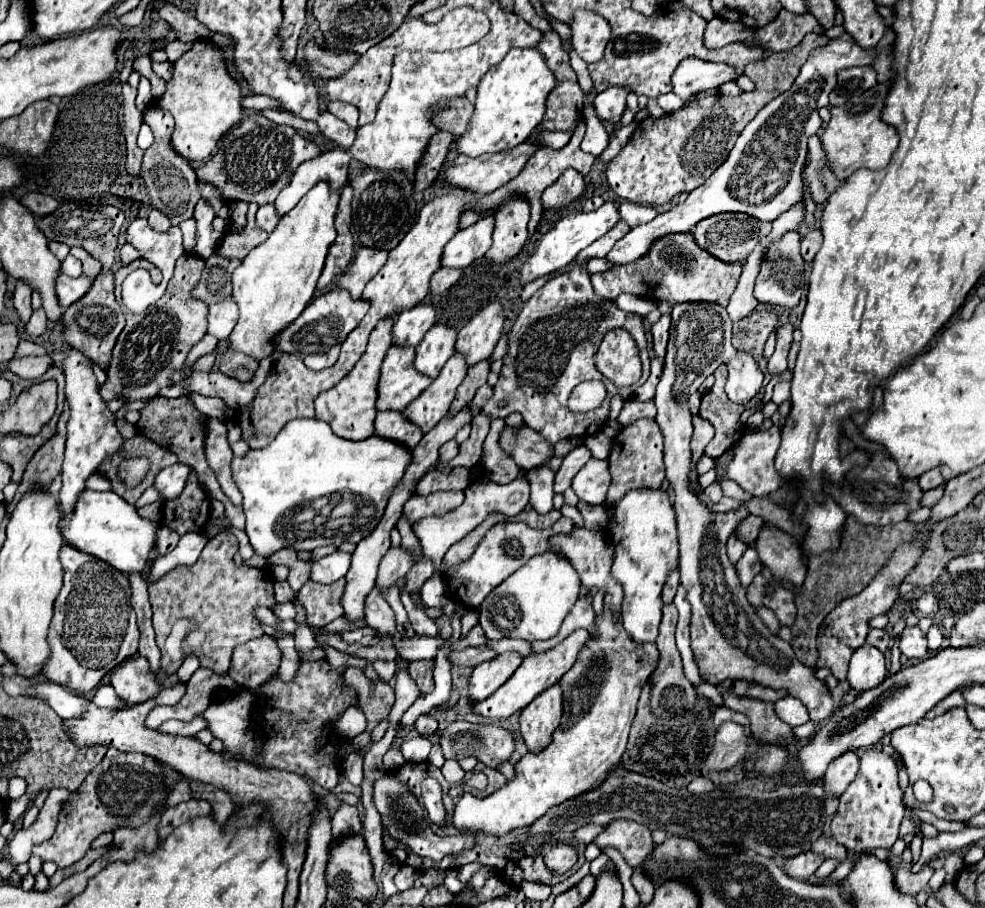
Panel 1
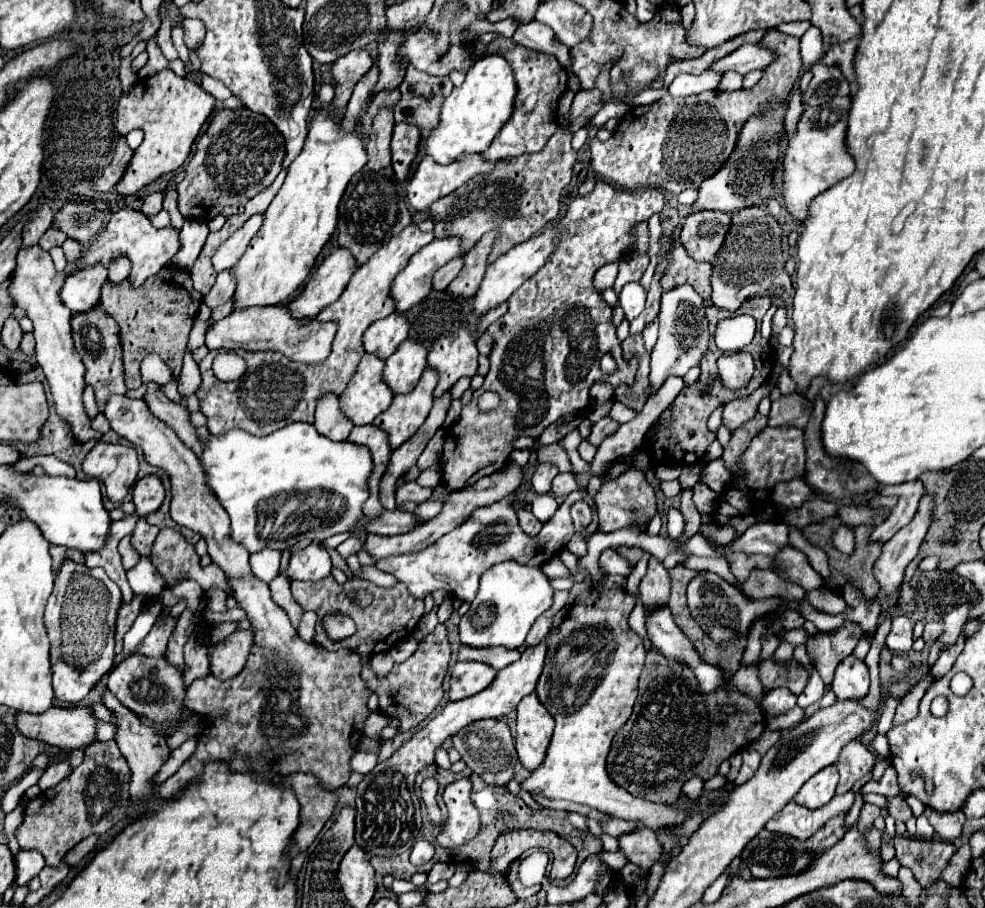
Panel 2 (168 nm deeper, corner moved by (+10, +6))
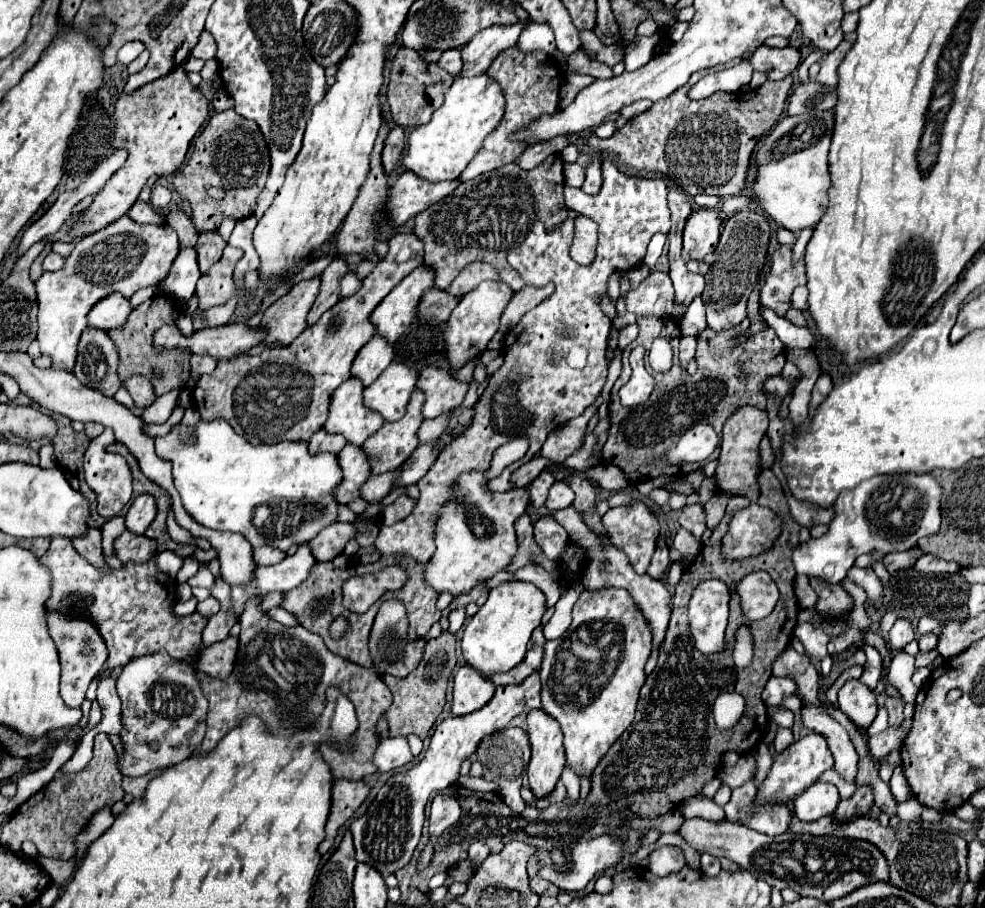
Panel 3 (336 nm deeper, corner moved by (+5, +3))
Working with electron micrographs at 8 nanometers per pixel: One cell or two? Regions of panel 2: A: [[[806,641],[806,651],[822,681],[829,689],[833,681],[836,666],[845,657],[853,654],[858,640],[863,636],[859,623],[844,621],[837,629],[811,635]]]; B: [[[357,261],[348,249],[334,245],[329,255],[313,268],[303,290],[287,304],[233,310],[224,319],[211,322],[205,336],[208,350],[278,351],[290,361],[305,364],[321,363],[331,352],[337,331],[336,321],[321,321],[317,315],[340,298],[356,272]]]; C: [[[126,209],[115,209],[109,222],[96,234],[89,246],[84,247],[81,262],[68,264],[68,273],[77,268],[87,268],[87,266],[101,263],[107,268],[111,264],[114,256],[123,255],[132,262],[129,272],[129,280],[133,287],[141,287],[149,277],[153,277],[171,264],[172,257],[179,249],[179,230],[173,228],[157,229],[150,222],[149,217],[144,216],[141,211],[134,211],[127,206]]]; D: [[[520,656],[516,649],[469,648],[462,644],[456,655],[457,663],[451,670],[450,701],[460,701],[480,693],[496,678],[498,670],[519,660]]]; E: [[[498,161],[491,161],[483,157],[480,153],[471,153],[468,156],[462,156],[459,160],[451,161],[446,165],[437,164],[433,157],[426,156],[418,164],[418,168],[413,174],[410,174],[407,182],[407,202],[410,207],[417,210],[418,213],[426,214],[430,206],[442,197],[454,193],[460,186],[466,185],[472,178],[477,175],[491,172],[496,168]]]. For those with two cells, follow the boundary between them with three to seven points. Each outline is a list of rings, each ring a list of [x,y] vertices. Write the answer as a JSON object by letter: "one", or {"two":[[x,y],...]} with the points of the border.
{"A":"one","B":{"two":[[288,303],[290,313],[294,316],[316,316]]},"C":"one","D":{"two":[[457,660],[476,660],[488,664],[497,670]]},"E":"one"}

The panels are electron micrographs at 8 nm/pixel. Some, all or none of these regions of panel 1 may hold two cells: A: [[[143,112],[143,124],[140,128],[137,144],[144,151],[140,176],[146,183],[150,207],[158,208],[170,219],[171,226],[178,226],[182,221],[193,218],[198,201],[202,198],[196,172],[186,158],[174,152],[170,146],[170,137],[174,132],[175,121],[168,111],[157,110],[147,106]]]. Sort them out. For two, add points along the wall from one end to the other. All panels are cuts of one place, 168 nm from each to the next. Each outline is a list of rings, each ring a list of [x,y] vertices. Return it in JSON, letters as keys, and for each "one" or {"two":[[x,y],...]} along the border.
{"A":{"two":[[143,122],[148,125],[153,137],[153,141],[145,152]]}}

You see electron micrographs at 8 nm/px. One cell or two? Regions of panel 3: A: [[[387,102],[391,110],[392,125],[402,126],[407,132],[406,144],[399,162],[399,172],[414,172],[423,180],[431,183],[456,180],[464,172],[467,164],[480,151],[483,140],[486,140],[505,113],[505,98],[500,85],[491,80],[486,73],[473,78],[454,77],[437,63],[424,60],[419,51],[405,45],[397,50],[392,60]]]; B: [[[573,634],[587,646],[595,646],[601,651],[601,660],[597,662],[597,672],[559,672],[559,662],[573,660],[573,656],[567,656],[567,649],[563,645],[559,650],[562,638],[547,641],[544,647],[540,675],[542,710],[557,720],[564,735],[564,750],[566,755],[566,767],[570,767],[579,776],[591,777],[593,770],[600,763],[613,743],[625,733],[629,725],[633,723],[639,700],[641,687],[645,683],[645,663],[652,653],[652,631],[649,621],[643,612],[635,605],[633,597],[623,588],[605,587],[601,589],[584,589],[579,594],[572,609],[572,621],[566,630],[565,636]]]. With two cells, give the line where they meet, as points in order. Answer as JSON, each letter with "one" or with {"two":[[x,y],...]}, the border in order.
{"A":{"two":[[455,78],[444,92],[442,103],[430,118],[424,124],[412,127],[407,132]]},"B":"one"}

